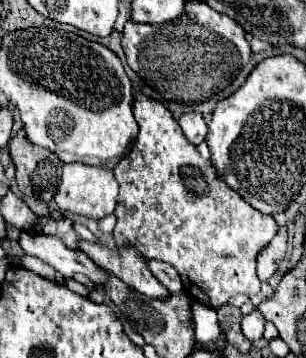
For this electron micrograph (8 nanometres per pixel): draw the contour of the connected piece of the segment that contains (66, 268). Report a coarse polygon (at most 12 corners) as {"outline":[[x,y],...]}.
{"outline":[[22,233],[20,245],[64,277],[86,275],[96,287],[108,273],[56,235]]}

